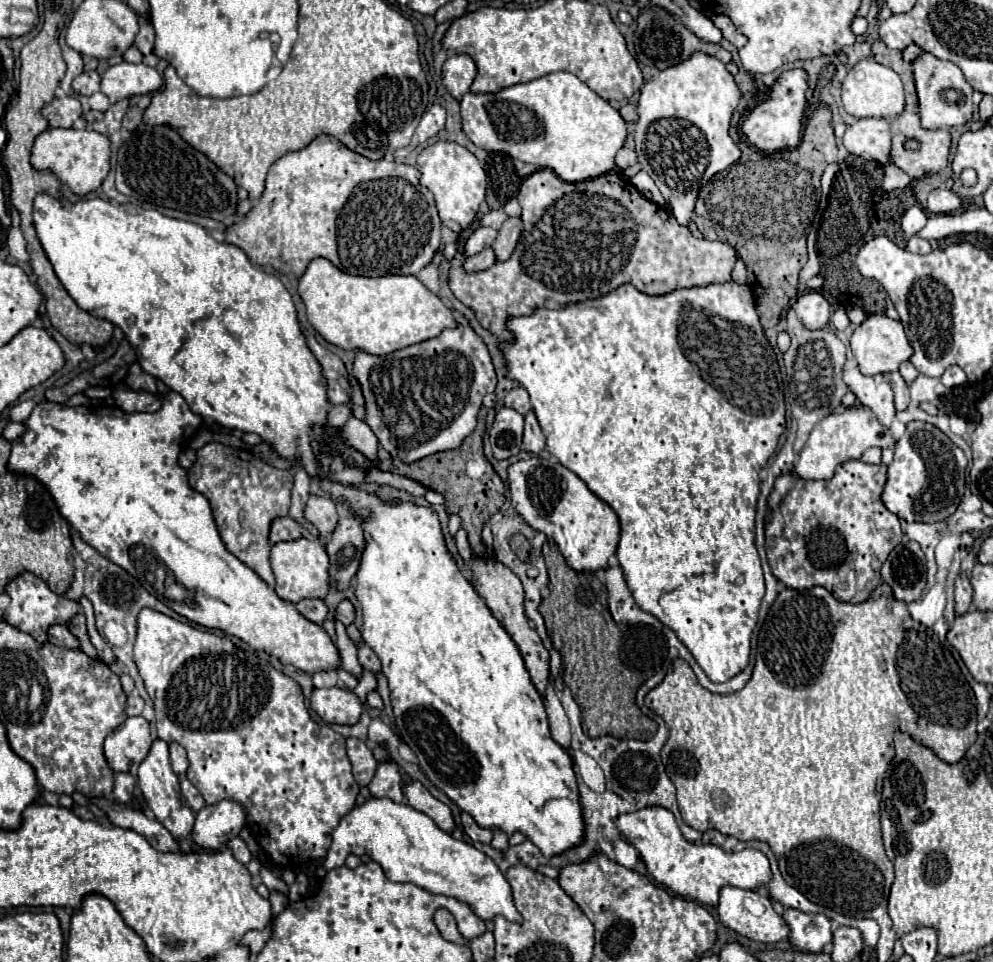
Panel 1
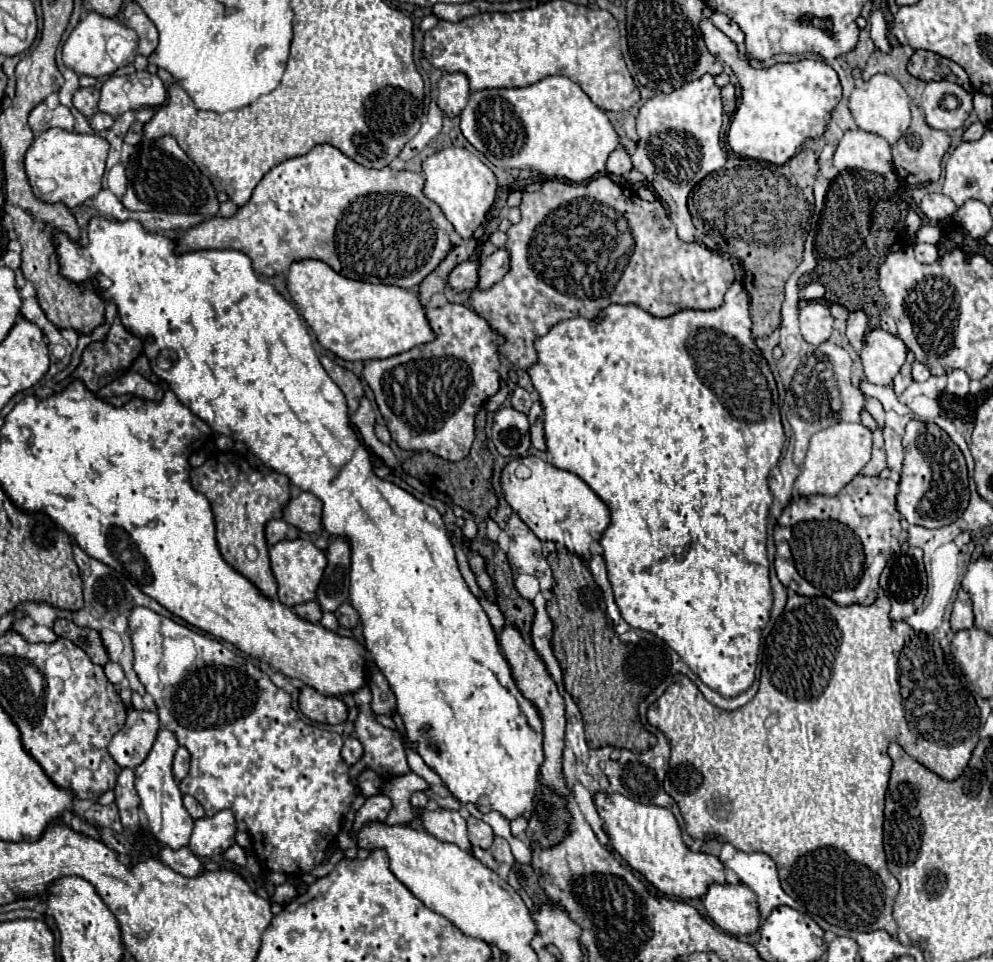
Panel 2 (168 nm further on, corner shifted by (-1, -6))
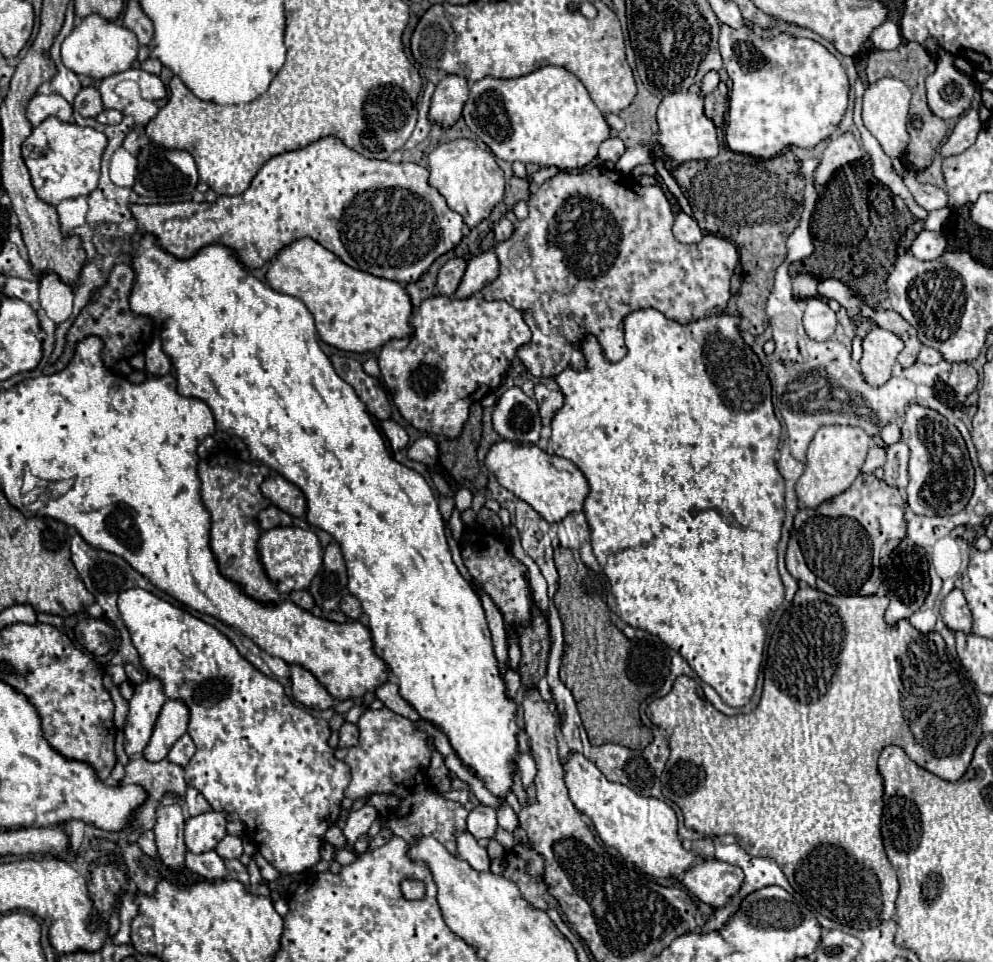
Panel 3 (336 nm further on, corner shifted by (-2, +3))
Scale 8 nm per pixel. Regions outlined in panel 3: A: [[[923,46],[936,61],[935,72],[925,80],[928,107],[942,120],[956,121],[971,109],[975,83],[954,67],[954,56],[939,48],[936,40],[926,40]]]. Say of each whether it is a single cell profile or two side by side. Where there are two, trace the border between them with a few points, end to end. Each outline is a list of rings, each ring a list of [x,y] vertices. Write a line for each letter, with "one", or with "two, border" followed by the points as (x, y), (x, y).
A: one

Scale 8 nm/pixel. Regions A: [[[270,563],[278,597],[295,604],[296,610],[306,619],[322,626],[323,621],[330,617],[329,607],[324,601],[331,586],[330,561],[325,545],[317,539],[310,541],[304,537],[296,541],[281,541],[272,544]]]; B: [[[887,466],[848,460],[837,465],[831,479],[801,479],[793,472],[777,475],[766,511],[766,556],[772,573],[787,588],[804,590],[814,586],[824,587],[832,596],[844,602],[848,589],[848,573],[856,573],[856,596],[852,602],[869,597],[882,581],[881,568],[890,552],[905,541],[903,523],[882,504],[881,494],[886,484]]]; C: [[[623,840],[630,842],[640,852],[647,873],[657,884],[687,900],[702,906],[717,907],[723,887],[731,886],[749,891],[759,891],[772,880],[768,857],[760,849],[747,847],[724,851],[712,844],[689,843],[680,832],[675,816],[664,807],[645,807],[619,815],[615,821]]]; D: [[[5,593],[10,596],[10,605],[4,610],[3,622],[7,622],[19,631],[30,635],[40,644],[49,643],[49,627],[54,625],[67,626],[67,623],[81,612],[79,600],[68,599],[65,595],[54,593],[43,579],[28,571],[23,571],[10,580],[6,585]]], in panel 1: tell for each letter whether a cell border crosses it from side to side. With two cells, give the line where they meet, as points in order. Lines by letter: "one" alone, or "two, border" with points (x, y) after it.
A: two, border (323, 600), (321, 598), (302, 598), (294, 603)
B: one
C: one
D: one

